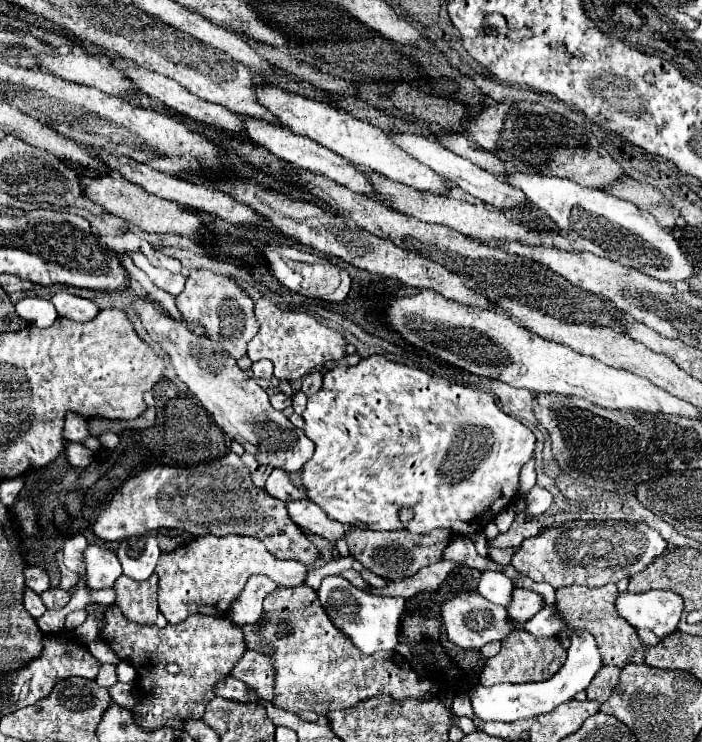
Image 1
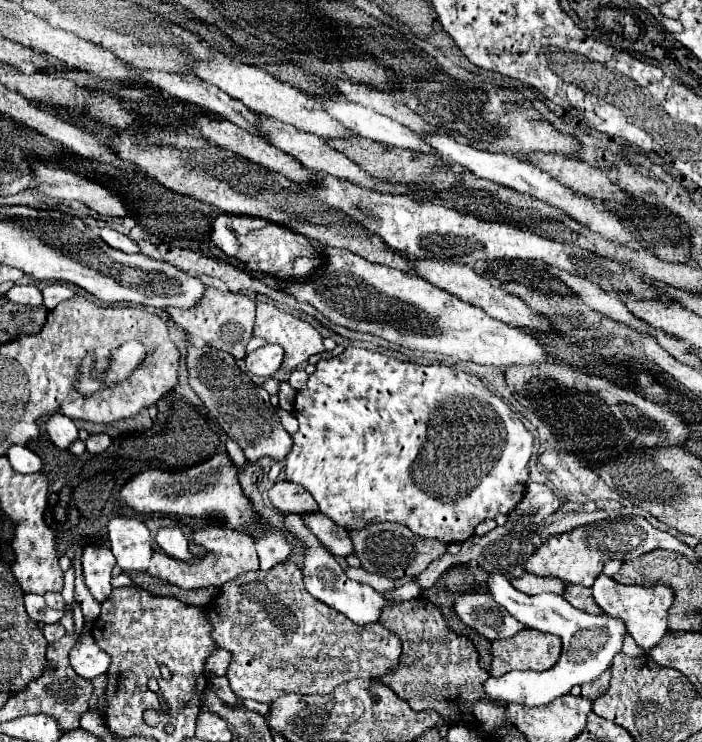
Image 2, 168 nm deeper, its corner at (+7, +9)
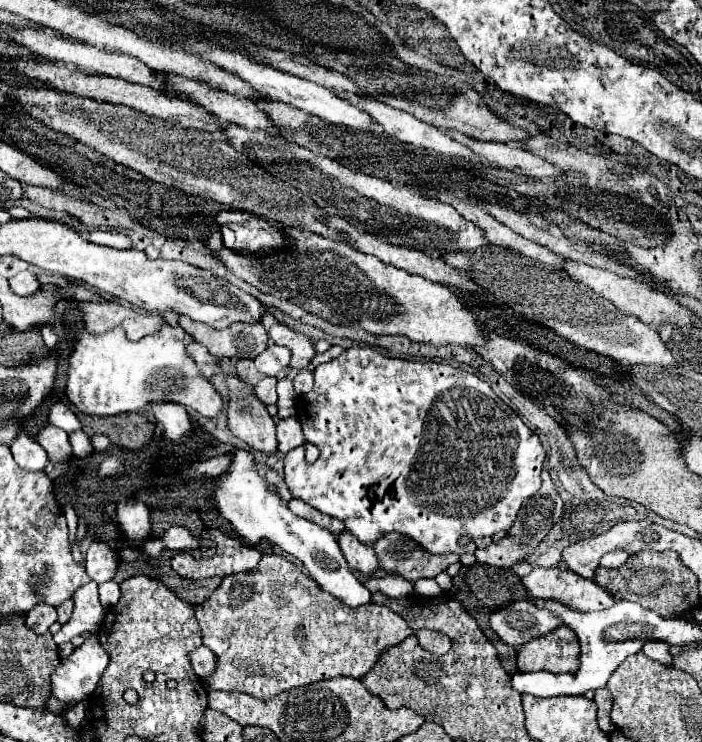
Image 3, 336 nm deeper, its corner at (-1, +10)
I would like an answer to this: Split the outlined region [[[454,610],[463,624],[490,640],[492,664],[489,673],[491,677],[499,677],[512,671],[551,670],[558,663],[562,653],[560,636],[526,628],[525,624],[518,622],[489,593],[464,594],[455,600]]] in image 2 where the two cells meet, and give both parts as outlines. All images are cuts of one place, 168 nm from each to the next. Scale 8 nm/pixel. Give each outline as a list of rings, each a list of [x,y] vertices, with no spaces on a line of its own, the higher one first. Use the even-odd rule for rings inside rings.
[[[489,593],[464,594],[455,600],[454,610],[463,624],[486,637],[490,643],[513,638],[526,628]]]
[[[524,628],[513,638],[491,643],[491,677],[499,677],[512,671],[551,670],[562,653],[560,636]]]

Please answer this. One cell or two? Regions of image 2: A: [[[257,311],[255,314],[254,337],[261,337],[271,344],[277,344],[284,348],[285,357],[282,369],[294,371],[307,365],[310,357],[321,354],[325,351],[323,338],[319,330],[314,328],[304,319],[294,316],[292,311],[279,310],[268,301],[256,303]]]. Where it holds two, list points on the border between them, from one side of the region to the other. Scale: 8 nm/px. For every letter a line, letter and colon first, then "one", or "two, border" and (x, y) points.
A: one

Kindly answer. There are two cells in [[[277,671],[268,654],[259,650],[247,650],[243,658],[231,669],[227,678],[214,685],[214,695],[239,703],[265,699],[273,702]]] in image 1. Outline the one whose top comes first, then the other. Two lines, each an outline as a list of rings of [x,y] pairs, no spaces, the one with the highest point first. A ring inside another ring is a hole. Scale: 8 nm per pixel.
[[[247,650],[230,674],[247,683],[247,686],[253,688],[268,704],[273,702],[277,671],[268,654],[259,650]]]
[[[231,674],[227,675],[225,679],[220,679],[214,685],[214,695],[239,703],[256,702],[262,698],[257,695],[253,688],[248,687],[247,683],[235,679]]]

